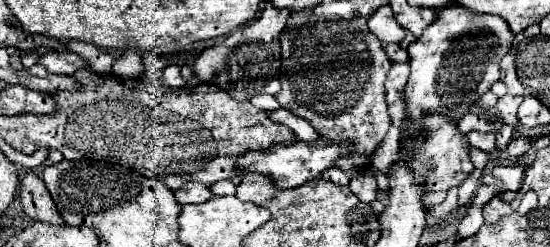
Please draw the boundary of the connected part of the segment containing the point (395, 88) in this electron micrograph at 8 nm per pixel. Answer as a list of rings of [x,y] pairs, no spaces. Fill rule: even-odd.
[[[392,63],[390,73],[386,77],[386,103],[388,103],[388,113],[392,123],[402,129],[404,123],[404,97],[402,97],[402,89],[408,81],[408,73],[410,73],[410,63]]]

